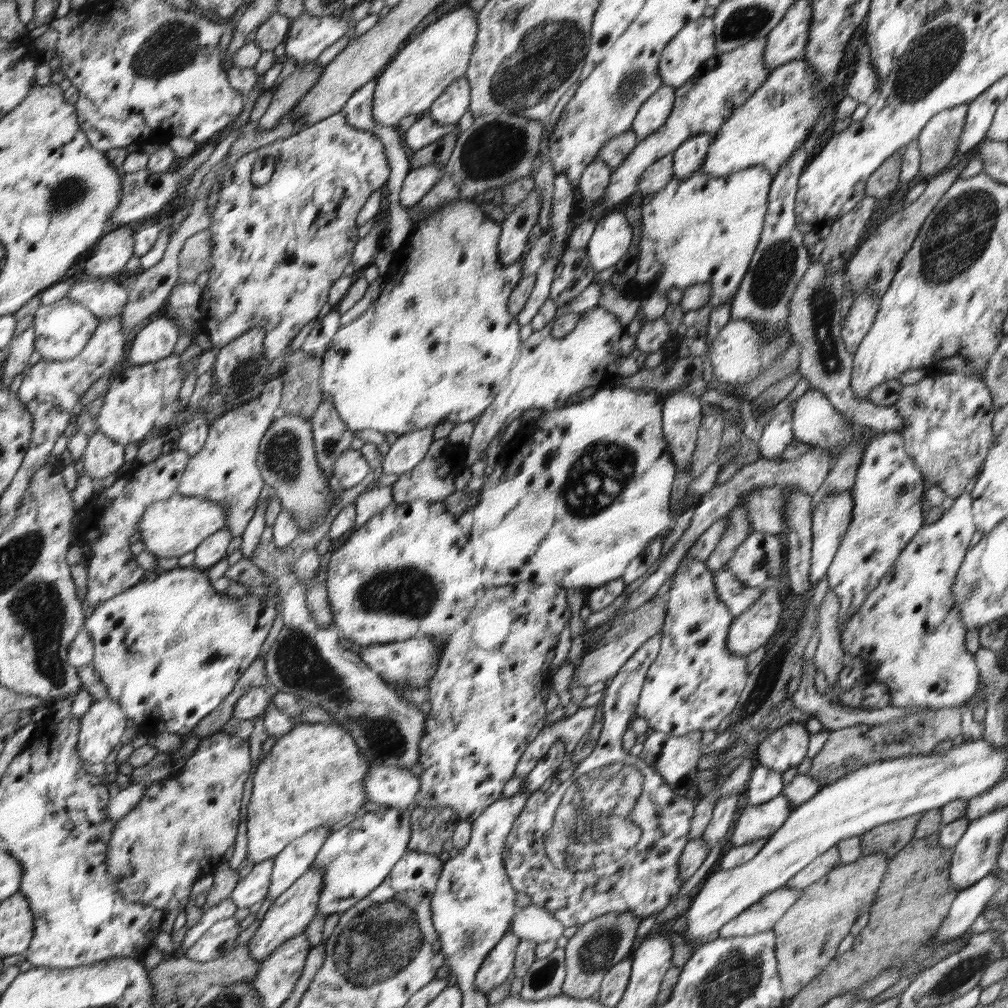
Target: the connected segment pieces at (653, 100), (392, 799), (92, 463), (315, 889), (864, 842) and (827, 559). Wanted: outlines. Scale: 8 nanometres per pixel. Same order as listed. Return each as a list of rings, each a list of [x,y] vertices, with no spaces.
[[[663,85],[639,108],[631,127],[638,141],[656,132],[666,122],[674,108],[675,89]]]
[[[371,764],[364,779],[364,794],[376,804],[404,808],[414,804],[419,783],[418,776],[410,770]]]
[[[98,430],[87,441],[88,448],[81,458],[81,465],[94,480],[106,478],[118,473],[126,464],[126,446],[120,441]]]
[[[315,866],[306,871],[300,878],[294,881],[294,884],[285,890],[268,908],[256,934],[247,944],[248,950],[252,957],[259,965],[265,962],[279,948],[300,933],[304,933],[315,918],[318,912],[319,898],[323,890],[324,871],[321,866]]]
[[[920,812],[863,832],[862,835],[859,835],[862,854],[884,853],[888,858],[892,858],[913,840],[917,822],[922,818],[922,815],[923,812]]]
[[[850,491],[832,493],[818,503],[811,516],[810,584],[814,586],[828,572],[838,547],[851,523],[854,506]]]

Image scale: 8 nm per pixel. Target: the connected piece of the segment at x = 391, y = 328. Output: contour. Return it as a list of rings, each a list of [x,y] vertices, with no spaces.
[[[477,199],[447,203],[432,216],[425,217],[414,223],[413,233],[409,237],[412,252],[410,252],[408,262],[405,261],[404,263],[406,274],[400,278],[400,282],[396,286],[383,290],[380,293],[380,298],[372,302],[370,308],[354,320],[352,324],[338,329],[321,359],[321,373],[318,379],[321,382],[321,391],[323,392],[322,401],[330,399],[334,403],[340,418],[352,432],[372,429],[384,434],[386,432],[394,432],[398,435],[403,435],[435,426],[440,420],[448,421],[450,416],[456,416],[456,418],[452,418],[452,422],[460,422],[462,424],[472,420],[474,416],[482,415],[491,406],[502,390],[511,368],[518,362],[519,348],[523,344],[520,341],[520,326],[516,322],[515,317],[510,315],[507,310],[509,296],[523,277],[523,260],[521,257],[520,260],[509,265],[502,264],[498,260],[500,236],[502,236],[502,222],[487,215],[480,208]]]

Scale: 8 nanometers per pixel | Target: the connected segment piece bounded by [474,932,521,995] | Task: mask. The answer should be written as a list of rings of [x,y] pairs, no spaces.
[[[508,932],[490,952],[475,976],[475,987],[479,988],[480,992],[487,995],[510,976],[510,972],[515,968],[515,954],[520,939],[514,932]]]

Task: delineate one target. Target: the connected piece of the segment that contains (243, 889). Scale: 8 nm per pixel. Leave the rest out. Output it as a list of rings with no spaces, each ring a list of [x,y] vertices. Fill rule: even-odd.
[[[274,858],[255,864],[244,879],[239,879],[231,896],[237,908],[249,908],[256,902],[264,900],[271,884],[273,860]]]

